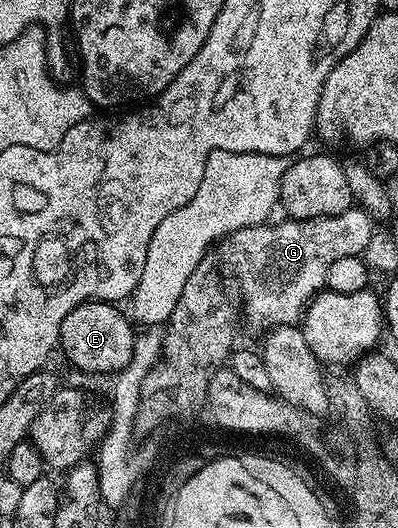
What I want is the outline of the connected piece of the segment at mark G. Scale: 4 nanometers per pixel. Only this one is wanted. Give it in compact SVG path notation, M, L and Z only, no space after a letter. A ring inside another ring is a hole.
M351 209L339 215L329 215L319 219L299 219L286 223L267 222L257 227L242 227L221 240L222 255L220 263L225 274L238 282L238 291L242 294L240 311L254 327L269 329L288 327L301 320L307 305L319 291L326 287L328 265L334 264L340 257L362 255L368 241L376 234L375 220L361 209Z

